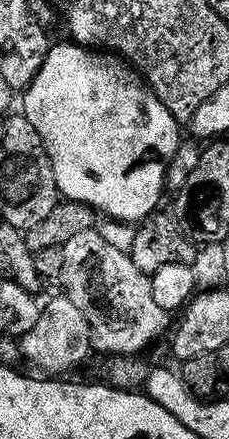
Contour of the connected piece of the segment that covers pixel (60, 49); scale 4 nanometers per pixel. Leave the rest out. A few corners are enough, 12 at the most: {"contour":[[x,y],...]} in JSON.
{"contour":[[52,44],[22,116],[68,202],[142,223],[180,122],[130,64]]}

